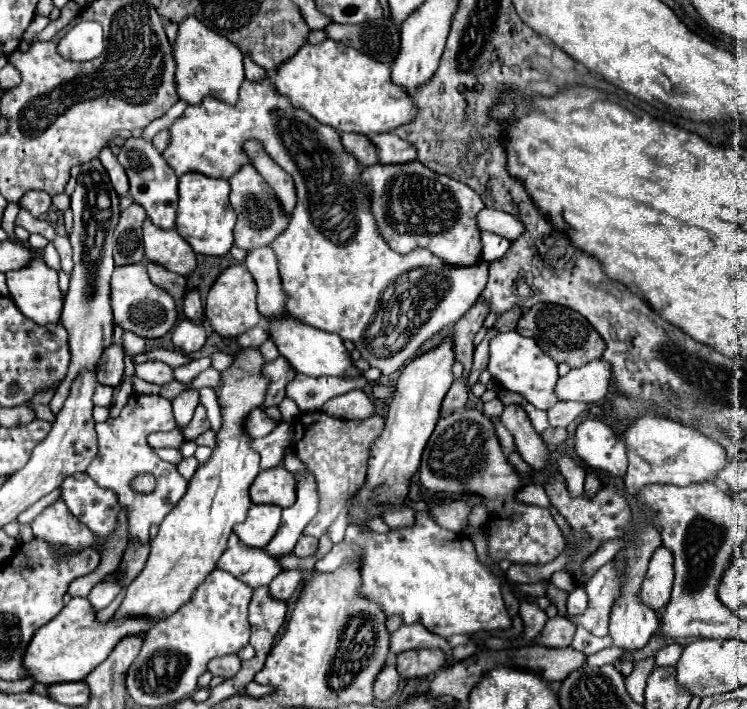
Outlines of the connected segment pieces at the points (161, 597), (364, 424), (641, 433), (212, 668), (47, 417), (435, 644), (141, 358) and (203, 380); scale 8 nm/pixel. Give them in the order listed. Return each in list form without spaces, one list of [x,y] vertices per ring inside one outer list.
[[[243,348],[237,352],[235,364],[221,372],[223,386],[217,392],[217,400],[221,404],[223,428],[217,432],[217,448],[213,450],[211,460],[197,468],[189,482],[187,494],[159,526],[159,534],[151,540],[149,560],[141,574],[127,586],[125,598],[113,614],[113,620],[163,620],[175,614],[193,598],[207,574],[215,570],[219,556],[227,548],[227,538],[233,532],[233,526],[245,522],[251,506],[249,486],[261,468],[259,454],[249,446],[251,438],[243,430],[243,420],[253,408],[259,408],[265,398],[269,382],[261,376],[261,368],[263,356],[257,352],[257,348]]]
[[[307,412],[297,418],[293,446],[299,458],[307,464],[307,468],[317,478],[319,496],[321,496],[319,514],[313,518],[311,524],[307,524],[307,530],[303,530],[303,536],[321,538],[325,530],[331,526],[331,522],[337,518],[349,494],[355,494],[359,486],[363,486],[365,474],[367,474],[367,454],[369,454],[371,442],[379,438],[381,430],[383,430],[381,416],[371,416],[367,420],[339,420],[325,412]]]
[[[641,416],[635,418],[623,432],[627,446],[629,468],[625,474],[625,486],[629,494],[637,494],[647,484],[677,484],[687,486],[693,482],[707,482],[723,466],[727,466],[725,450],[711,438],[703,436],[691,426],[683,426],[669,418]]]
[[[225,654],[223,658],[213,658],[207,668],[213,676],[233,678],[241,670],[241,660],[237,654]]]
[[[31,400],[26,402],[25,405],[31,407],[35,411],[37,418],[50,422],[51,424],[55,421],[55,415],[51,412],[48,405],[34,405]]]
[[[411,624],[411,626],[401,626],[397,632],[391,634],[391,642],[389,642],[389,650],[393,654],[401,654],[405,650],[413,650],[413,648],[441,648],[447,656],[451,654],[453,646],[439,638],[437,634],[431,634],[429,630],[425,630],[421,624]]]
[[[153,350],[153,352],[145,352],[145,354],[139,354],[133,358],[133,362],[149,362],[149,360],[159,360],[159,362],[169,364],[171,368],[177,368],[177,366],[189,364],[193,358],[187,354],[175,352],[175,350]]]
[[[209,368],[209,370],[201,372],[201,374],[193,380],[191,388],[201,388],[201,386],[209,386],[209,388],[217,390],[217,388],[219,388],[219,372],[217,372],[215,368]]]

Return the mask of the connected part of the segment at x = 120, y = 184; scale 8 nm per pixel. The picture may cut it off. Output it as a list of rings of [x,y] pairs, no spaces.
[[[105,146],[105,148],[99,152],[99,160],[103,162],[105,170],[109,172],[109,176],[111,176],[111,184],[113,184],[115,192],[117,192],[119,196],[127,194],[127,192],[129,192],[127,174],[125,174],[125,170],[121,168],[121,164],[117,162],[117,158],[115,158],[115,154],[111,152],[111,148],[109,148],[109,146]]]

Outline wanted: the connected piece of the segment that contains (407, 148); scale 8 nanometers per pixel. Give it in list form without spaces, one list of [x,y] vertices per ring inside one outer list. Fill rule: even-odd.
[[[385,132],[385,134],[375,134],[371,136],[371,142],[377,148],[377,158],[381,164],[403,164],[403,162],[411,162],[415,160],[417,152],[415,148],[399,138],[397,134]]]

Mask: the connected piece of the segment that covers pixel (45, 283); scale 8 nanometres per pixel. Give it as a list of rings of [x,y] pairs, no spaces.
[[[41,256],[31,258],[25,268],[7,272],[7,286],[11,290],[11,300],[15,300],[15,306],[19,306],[19,310],[27,318],[31,318],[33,322],[39,322],[41,326],[51,324],[51,322],[59,322],[61,310],[63,310],[63,294],[57,284],[57,272],[51,270],[43,262]]]

